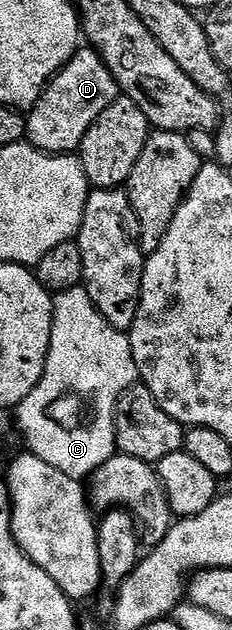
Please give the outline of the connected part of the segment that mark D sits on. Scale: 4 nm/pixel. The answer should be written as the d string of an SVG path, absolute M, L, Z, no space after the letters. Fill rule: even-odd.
M81 48L52 77L46 89L40 93L40 99L27 111L27 141L36 150L47 155L72 154L79 151L86 132L90 132L90 124L94 124L94 120L98 120L98 116L102 116L102 112L106 112L106 108L110 108L110 104L116 97L118 97L116 81L110 70L106 68L106 64L101 60L100 55L91 48Z

